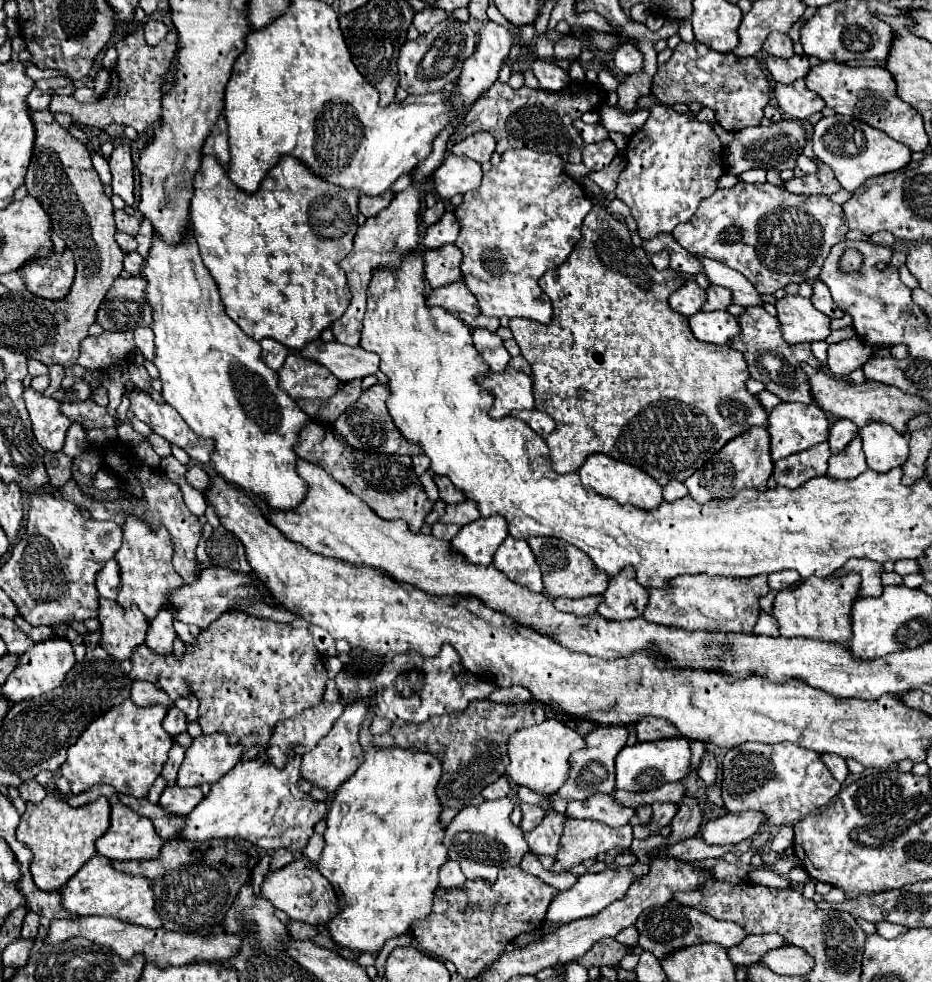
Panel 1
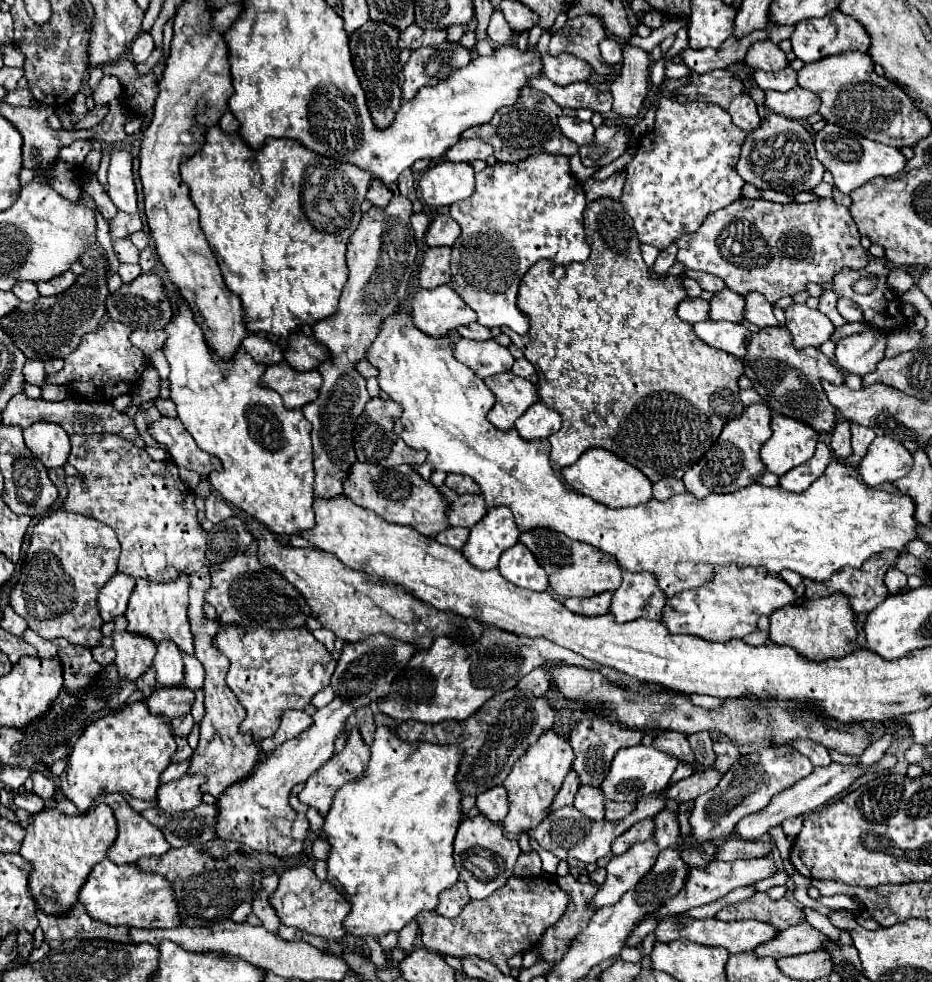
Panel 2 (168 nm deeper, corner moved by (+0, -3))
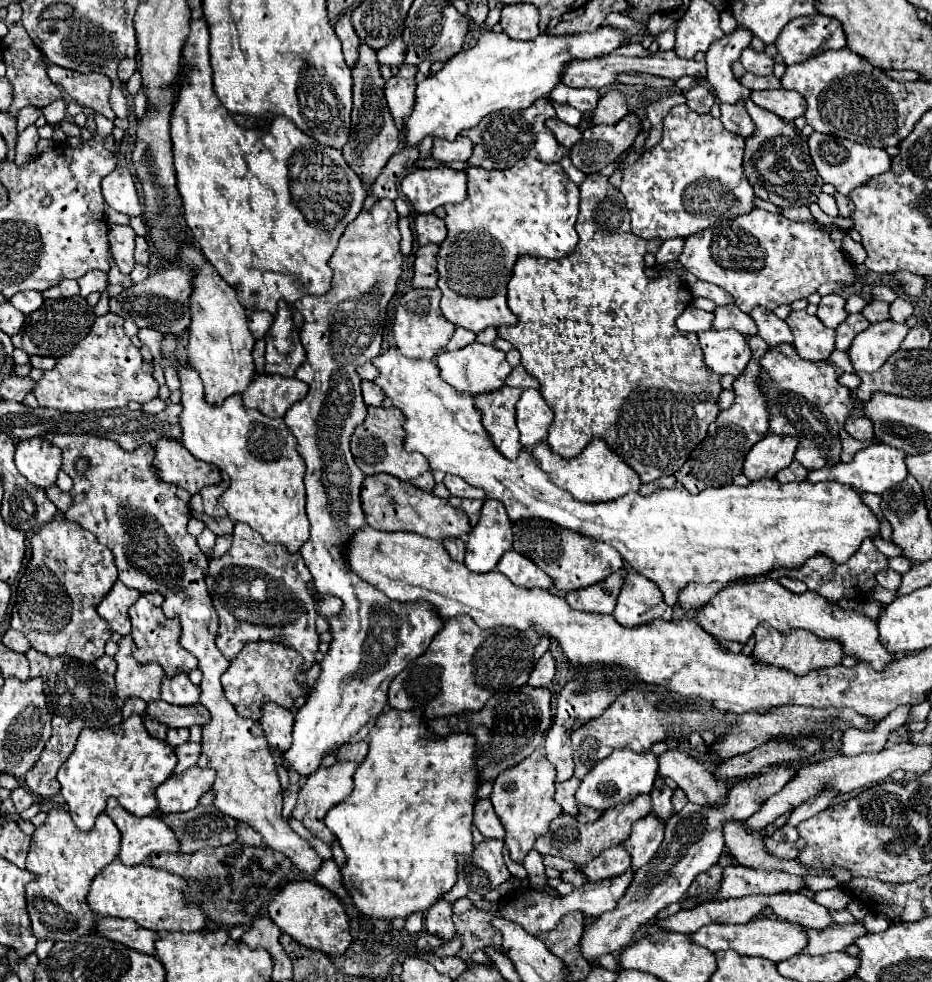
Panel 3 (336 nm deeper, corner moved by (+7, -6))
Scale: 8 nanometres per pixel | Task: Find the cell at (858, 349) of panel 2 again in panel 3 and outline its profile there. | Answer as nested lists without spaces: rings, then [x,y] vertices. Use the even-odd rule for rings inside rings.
[[[884,320],[870,324],[868,330],[860,332],[848,354],[856,372],[876,372],[902,344],[906,338],[908,328],[904,324]]]

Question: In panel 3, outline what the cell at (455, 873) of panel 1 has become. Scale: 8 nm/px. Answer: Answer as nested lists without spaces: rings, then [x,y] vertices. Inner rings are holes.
[[[438,900],[428,912],[426,912],[426,932],[440,936],[444,942],[450,942],[456,936],[454,924],[452,924],[452,904],[446,900]]]

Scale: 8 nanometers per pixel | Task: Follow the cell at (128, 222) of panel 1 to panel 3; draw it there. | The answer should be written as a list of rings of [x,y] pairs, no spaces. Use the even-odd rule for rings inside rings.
[[[136,236],[136,250],[134,250],[136,264],[148,264],[148,242],[144,236]]]

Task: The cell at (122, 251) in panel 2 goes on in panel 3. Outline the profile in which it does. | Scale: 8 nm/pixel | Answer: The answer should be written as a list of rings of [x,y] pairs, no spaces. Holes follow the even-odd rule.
[[[114,226],[114,230],[108,232],[112,258],[122,274],[130,274],[134,268],[134,238],[136,234],[130,226]]]

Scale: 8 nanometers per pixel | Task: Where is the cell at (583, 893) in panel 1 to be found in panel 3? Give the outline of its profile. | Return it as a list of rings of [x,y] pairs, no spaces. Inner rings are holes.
[[[652,812],[638,820],[632,828],[630,838],[626,838],[622,844],[632,856],[632,868],[644,866],[658,850],[658,846],[664,840],[664,822],[658,820]]]

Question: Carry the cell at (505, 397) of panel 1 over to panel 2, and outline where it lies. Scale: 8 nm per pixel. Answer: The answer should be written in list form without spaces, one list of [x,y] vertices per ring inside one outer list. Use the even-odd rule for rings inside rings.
[[[499,373],[485,379],[485,383],[497,397],[495,407],[487,415],[487,419],[497,429],[511,429],[515,425],[515,419],[539,401],[537,387],[531,381],[525,381],[523,377],[517,377],[513,373]]]

